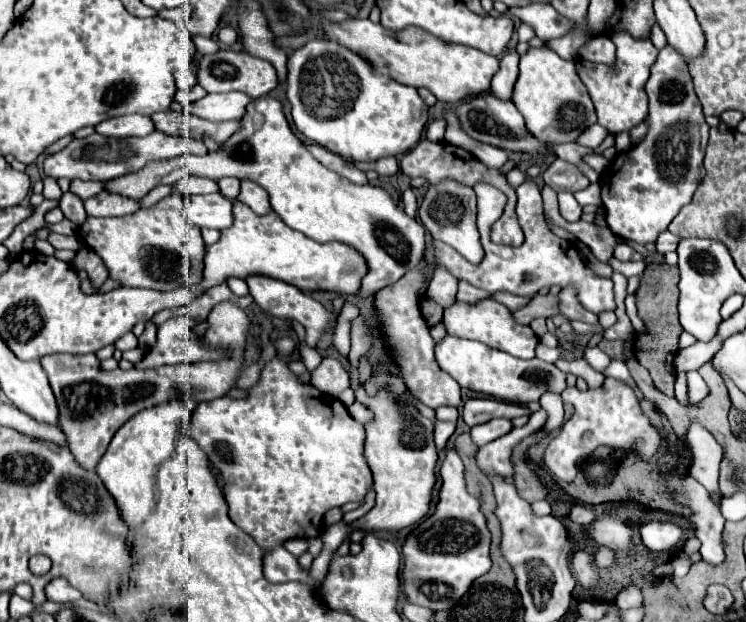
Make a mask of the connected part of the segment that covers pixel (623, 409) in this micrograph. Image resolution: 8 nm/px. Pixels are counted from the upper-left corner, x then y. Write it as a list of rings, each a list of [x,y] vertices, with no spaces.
[[[606,379],[600,387],[578,391],[566,389],[564,399],[574,405],[574,415],[562,425],[562,429],[550,439],[544,451],[544,465],[546,469],[560,481],[572,481],[576,473],[576,463],[582,463],[592,451],[600,445],[636,453],[640,461],[656,459],[656,453],[662,451],[662,435],[660,429],[650,423],[650,417],[642,411],[634,391],[616,379]]]

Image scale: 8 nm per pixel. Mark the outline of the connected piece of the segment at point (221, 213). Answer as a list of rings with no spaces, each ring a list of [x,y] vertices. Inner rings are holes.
[[[208,193],[208,195],[192,195],[184,197],[186,217],[200,229],[228,229],[234,221],[232,217],[232,201],[226,199],[222,193]]]

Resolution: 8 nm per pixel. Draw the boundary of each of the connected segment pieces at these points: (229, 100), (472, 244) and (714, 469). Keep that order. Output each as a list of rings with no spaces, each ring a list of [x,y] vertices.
[[[210,93],[204,99],[186,105],[186,113],[204,117],[208,121],[230,121],[242,119],[252,97],[246,93]]]
[[[442,181],[438,187],[430,187],[422,205],[418,207],[418,219],[428,229],[428,233],[452,249],[456,249],[466,261],[480,263],[484,259],[484,249],[476,229],[476,193],[470,187],[456,185],[456,181]]]
[[[698,423],[690,425],[686,441],[694,453],[694,467],[690,467],[690,475],[696,477],[710,493],[720,493],[718,465],[722,457],[722,447],[714,439],[714,435]]]

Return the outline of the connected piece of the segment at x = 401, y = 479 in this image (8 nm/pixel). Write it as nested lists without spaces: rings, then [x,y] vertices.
[[[378,363],[372,369],[372,379],[376,393],[368,395],[364,385],[360,385],[354,395],[356,401],[374,413],[374,419],[364,425],[364,457],[374,477],[376,505],[356,521],[358,529],[378,529],[378,531],[400,531],[404,527],[416,525],[426,513],[432,499],[432,487],[436,483],[436,447],[434,447],[434,425],[430,419],[422,417],[414,407],[414,395],[406,387],[404,379],[392,375],[386,365]]]

